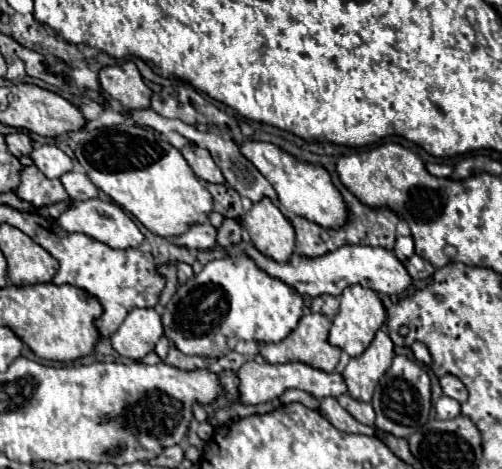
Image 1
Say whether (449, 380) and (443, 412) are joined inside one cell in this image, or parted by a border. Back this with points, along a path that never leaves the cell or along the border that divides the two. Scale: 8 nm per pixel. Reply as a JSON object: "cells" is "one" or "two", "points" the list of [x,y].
{"cells":"two","points":[[443,395],[448,396],[449,398],[454,398],[457,402],[460,402],[460,404]]}

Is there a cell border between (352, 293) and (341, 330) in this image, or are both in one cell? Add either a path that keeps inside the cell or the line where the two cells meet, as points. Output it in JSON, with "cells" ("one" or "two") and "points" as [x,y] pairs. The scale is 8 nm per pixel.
{"cells":"one","points":[[344,310]]}

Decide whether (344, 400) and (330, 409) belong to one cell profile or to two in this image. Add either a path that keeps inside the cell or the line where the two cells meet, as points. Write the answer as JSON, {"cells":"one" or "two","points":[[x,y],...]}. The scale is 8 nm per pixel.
{"cells":"two","points":[[337,399],[337,402],[355,420],[358,420],[361,424],[375,425]]}

